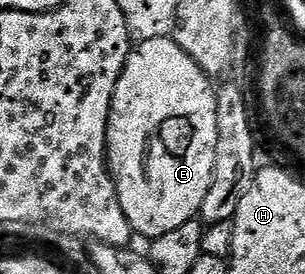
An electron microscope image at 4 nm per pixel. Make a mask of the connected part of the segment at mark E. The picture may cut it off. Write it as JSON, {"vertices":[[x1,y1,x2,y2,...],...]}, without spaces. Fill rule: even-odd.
{"vertices":[[156,38,135,43,130,50,130,57,126,59,124,70,116,82,116,90,112,94,110,107,110,121,106,131,106,162,110,169,110,176,114,179,116,194,120,202,120,210,124,210,124,218,128,218,131,233,146,236,147,241,160,238,160,234,168,234,171,230,184,226,184,222,195,219,204,206,204,198,208,194,208,186,212,186,212,170,216,166,216,106,218,98,216,88,213,88,211,77,202,72,200,66,177,45,171,38]]}

